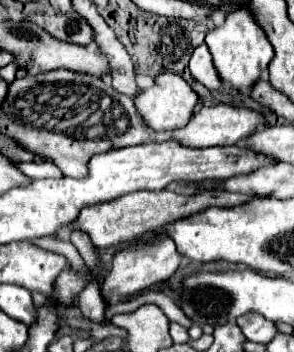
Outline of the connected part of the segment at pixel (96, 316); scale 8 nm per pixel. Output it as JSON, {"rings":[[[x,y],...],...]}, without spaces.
{"rings":[[[88,284],[86,290],[80,294],[80,300],[78,300],[78,308],[82,310],[82,314],[86,318],[90,318],[92,322],[102,322],[104,320],[104,310],[106,310],[106,304],[102,304],[102,296],[98,292],[98,284]]]}

